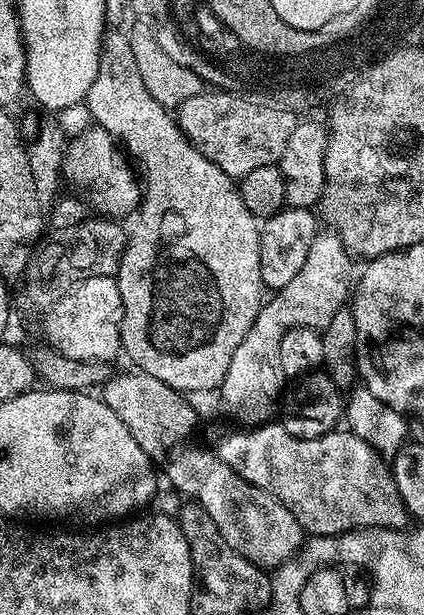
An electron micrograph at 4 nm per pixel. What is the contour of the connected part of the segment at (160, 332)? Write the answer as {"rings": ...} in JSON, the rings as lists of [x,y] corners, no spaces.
{"rings":[[[110,27],[101,40],[101,57],[99,58],[99,74],[95,74],[95,82],[91,82],[91,90],[85,95],[84,107],[94,116],[96,127],[107,130],[123,145],[124,151],[134,161],[141,163],[140,171],[143,173],[143,195],[141,203],[132,221],[133,229],[127,232],[125,249],[121,255],[121,261],[117,267],[117,289],[123,306],[123,318],[121,319],[121,352],[129,355],[129,360],[134,369],[145,372],[151,378],[159,378],[167,386],[182,394],[189,392],[209,392],[220,389],[223,378],[227,374],[227,366],[231,366],[231,358],[239,342],[247,338],[247,330],[251,330],[251,322],[259,314],[263,303],[263,285],[261,283],[261,267],[259,266],[259,238],[261,229],[256,216],[243,206],[240,187],[235,183],[234,177],[223,174],[211,158],[207,158],[190,142],[183,134],[183,130],[177,125],[176,115],[170,109],[164,108],[151,94],[147,94],[147,86],[143,86],[143,78],[139,78],[139,70],[135,67],[135,54],[131,54],[131,42],[128,31]]]}

